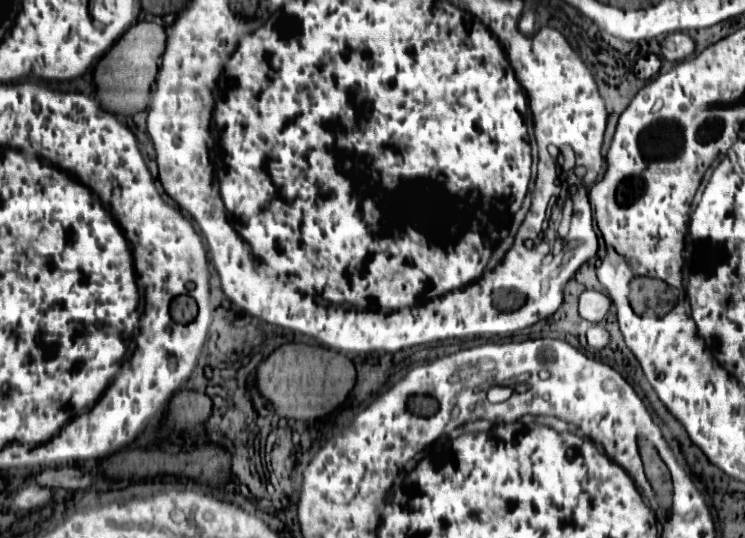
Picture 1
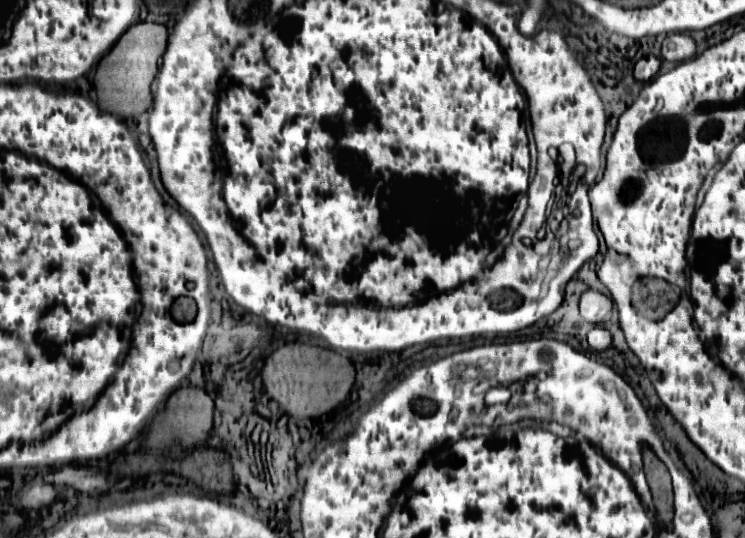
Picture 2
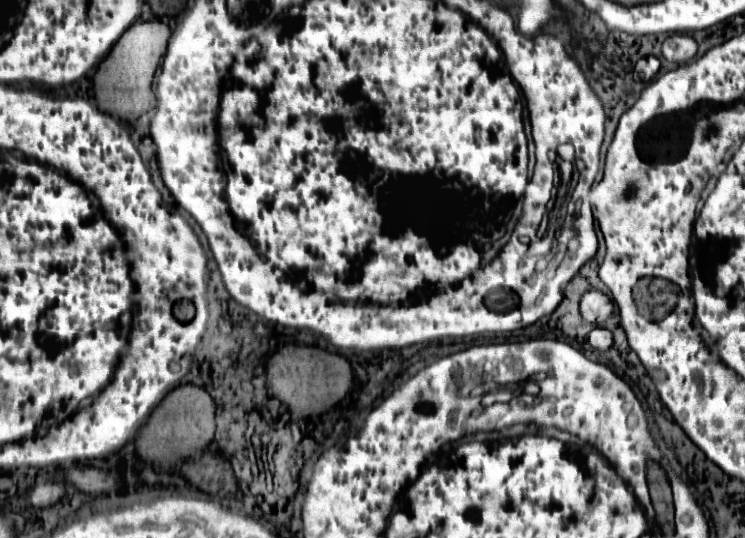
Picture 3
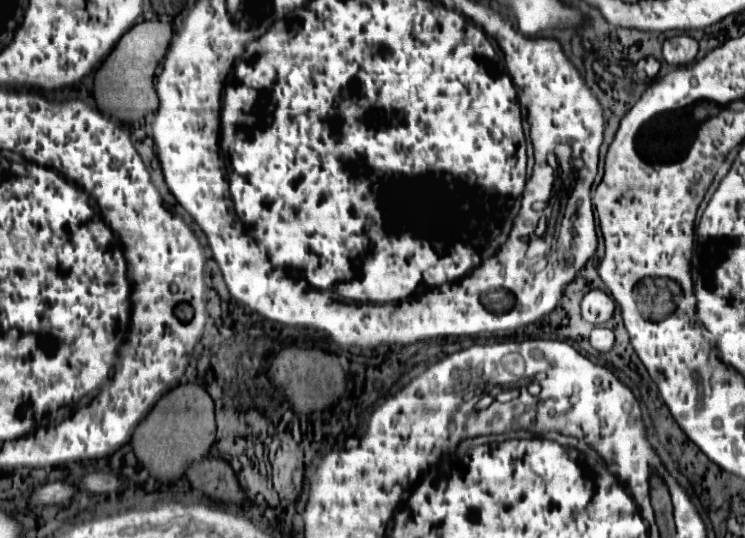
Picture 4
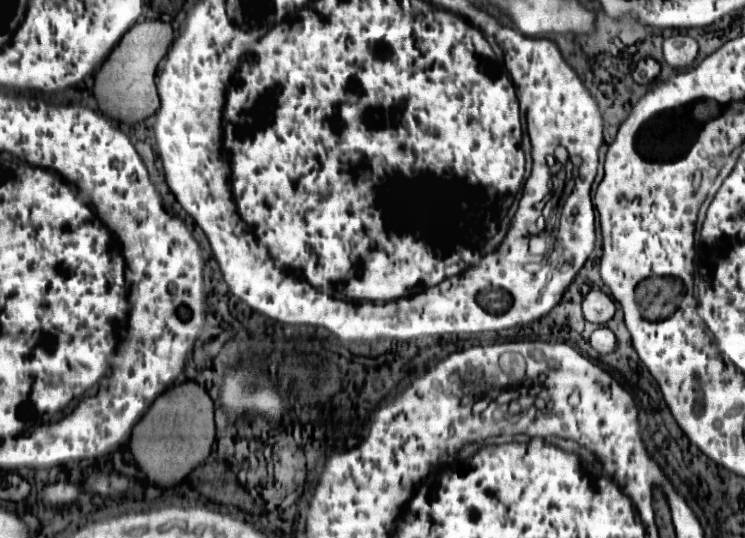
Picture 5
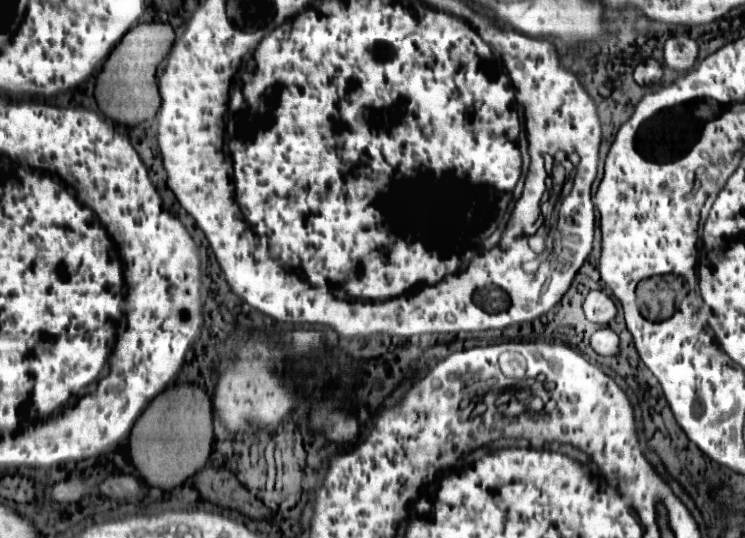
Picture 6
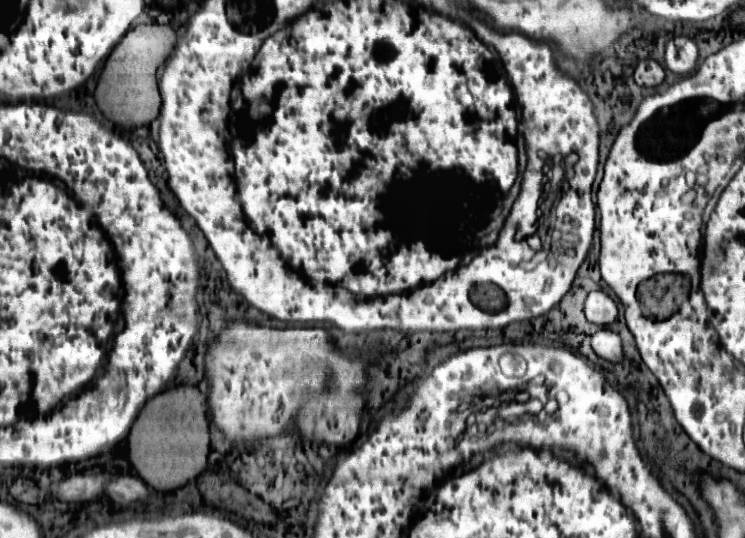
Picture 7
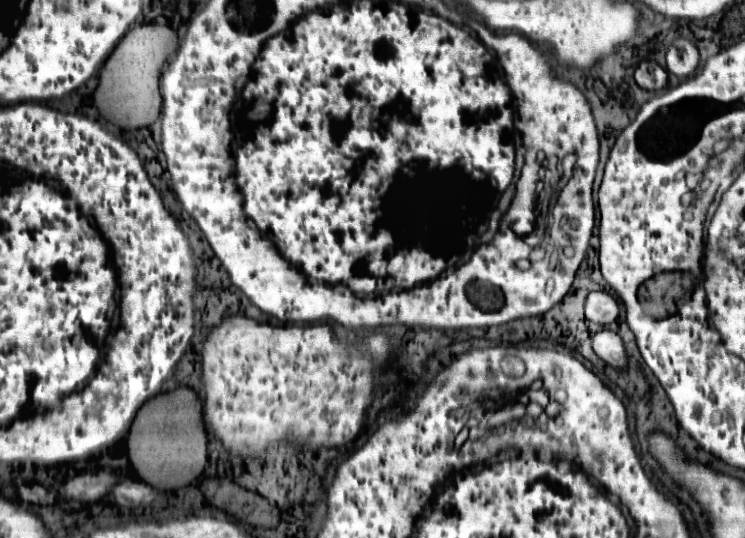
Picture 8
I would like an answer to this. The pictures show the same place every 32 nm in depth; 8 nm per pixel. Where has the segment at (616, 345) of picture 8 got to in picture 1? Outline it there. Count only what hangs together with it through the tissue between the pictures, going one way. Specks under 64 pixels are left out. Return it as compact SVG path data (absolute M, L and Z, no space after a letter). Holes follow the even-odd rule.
M594 324L594 326L590 326L588 328L588 332L586 332L586 338L588 338L588 344L592 346L592 348L604 348L606 344L608 344L608 332L606 332L606 328L602 326L602 324Z

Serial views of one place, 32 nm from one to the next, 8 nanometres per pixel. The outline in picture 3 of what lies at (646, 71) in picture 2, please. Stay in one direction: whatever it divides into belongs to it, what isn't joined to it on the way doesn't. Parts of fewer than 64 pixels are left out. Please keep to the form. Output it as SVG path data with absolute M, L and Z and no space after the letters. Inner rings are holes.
M646 56L646 58L636 62L636 66L634 66L634 80L650 82L656 76L658 70L660 70L660 60L656 56Z

